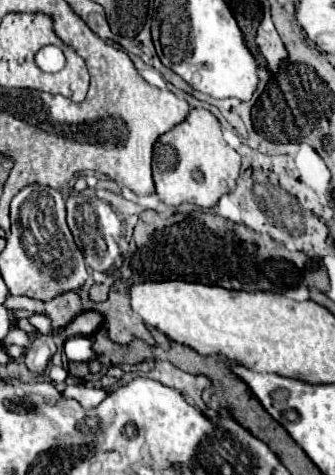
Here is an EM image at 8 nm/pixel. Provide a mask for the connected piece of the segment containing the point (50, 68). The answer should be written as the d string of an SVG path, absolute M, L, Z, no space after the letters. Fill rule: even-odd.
M47 45L36 52L36 66L40 66L40 70L44 72L56 72L62 68L64 62L64 50L58 46Z

